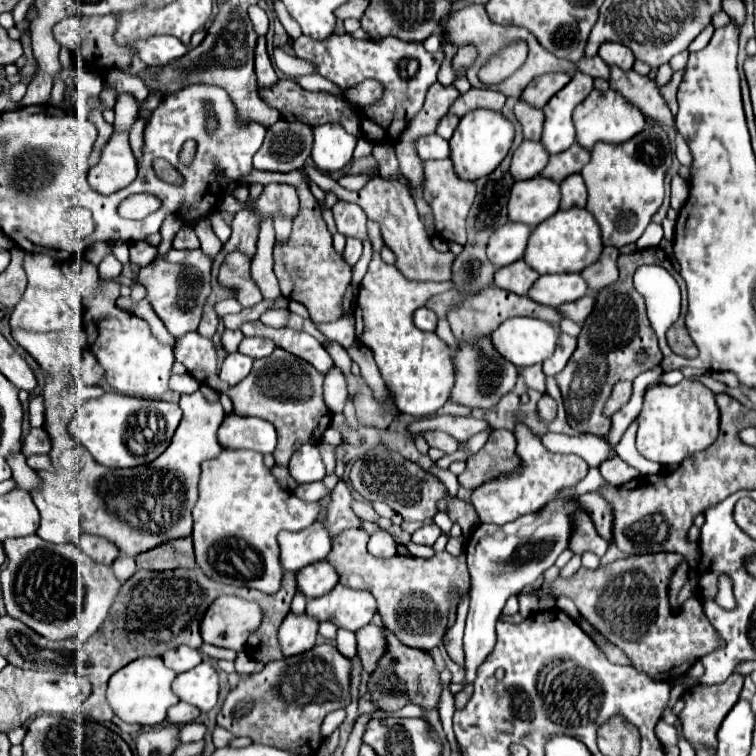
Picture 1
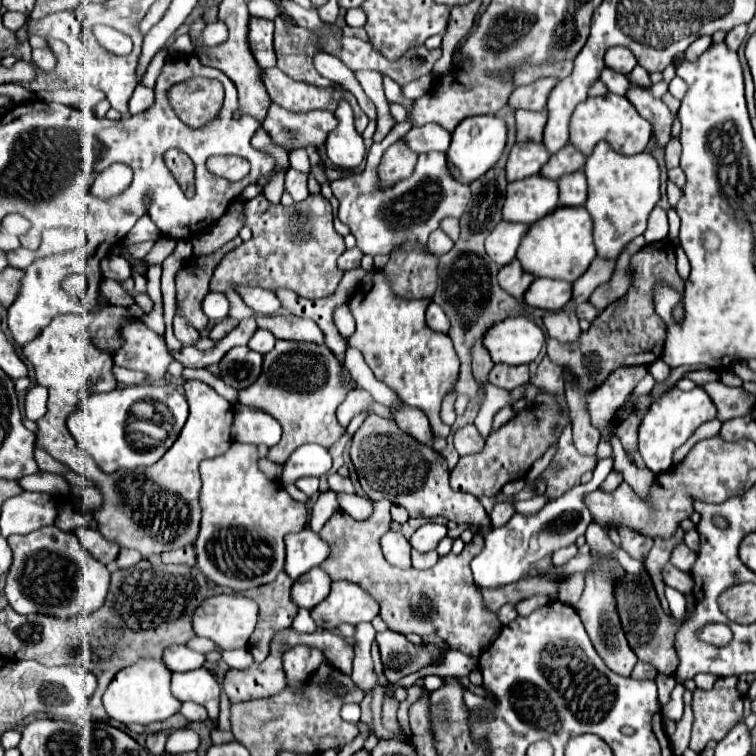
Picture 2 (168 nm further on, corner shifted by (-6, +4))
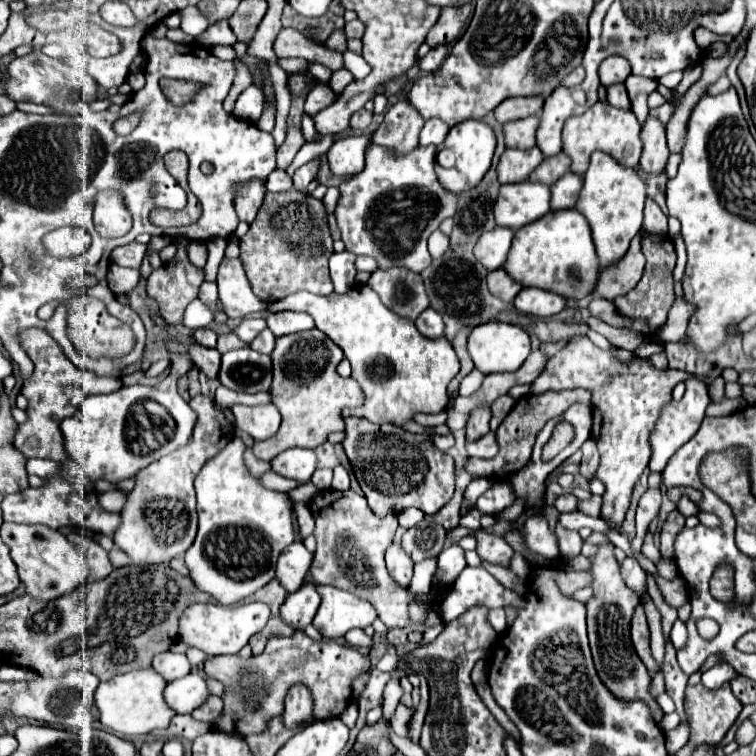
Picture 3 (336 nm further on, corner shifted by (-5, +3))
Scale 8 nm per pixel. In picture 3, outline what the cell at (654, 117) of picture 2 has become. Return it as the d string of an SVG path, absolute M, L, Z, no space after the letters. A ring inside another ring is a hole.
M648 117L646 125L642 127L642 157L640 157L640 169L644 173L664 173L666 161L668 161L668 147L666 147L666 135L664 135L664 125Z

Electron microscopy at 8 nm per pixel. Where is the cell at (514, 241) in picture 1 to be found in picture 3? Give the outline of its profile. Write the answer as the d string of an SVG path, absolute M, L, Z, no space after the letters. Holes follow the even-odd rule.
M494 227L492 231L486 231L478 237L474 247L474 257L488 269L494 271L504 265L506 255L510 251L514 231L506 227Z

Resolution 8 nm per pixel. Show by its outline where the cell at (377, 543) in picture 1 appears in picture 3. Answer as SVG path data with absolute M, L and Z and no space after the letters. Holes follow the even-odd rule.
M392 543L386 551L386 567L388 567L388 573L394 577L394 581L400 585L400 587L408 587L410 585L410 579L412 579L412 561L410 561L410 555L396 543Z

